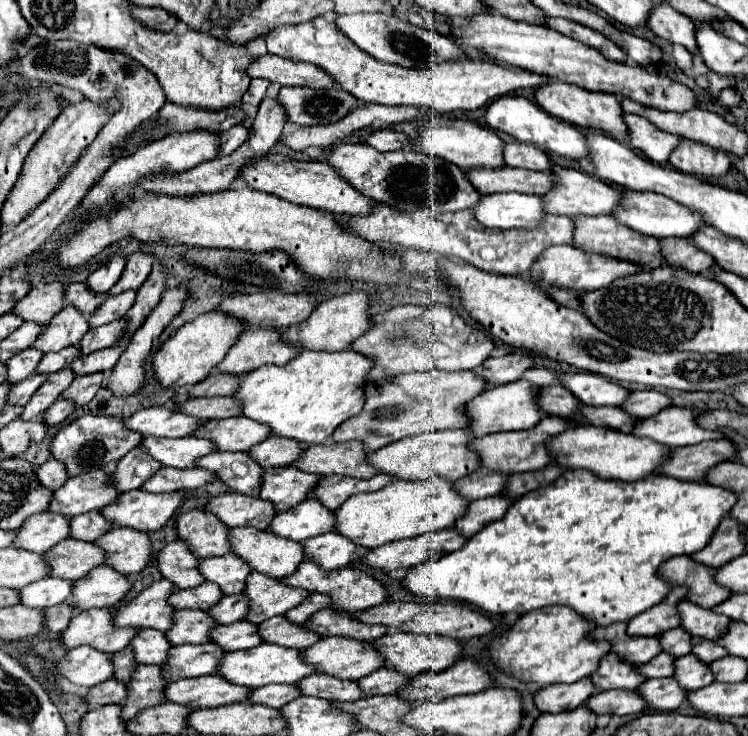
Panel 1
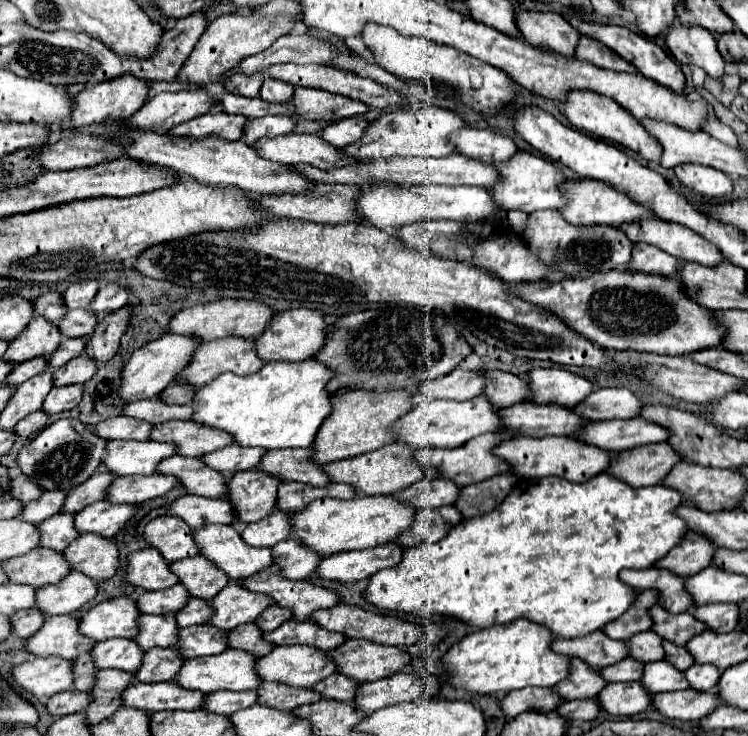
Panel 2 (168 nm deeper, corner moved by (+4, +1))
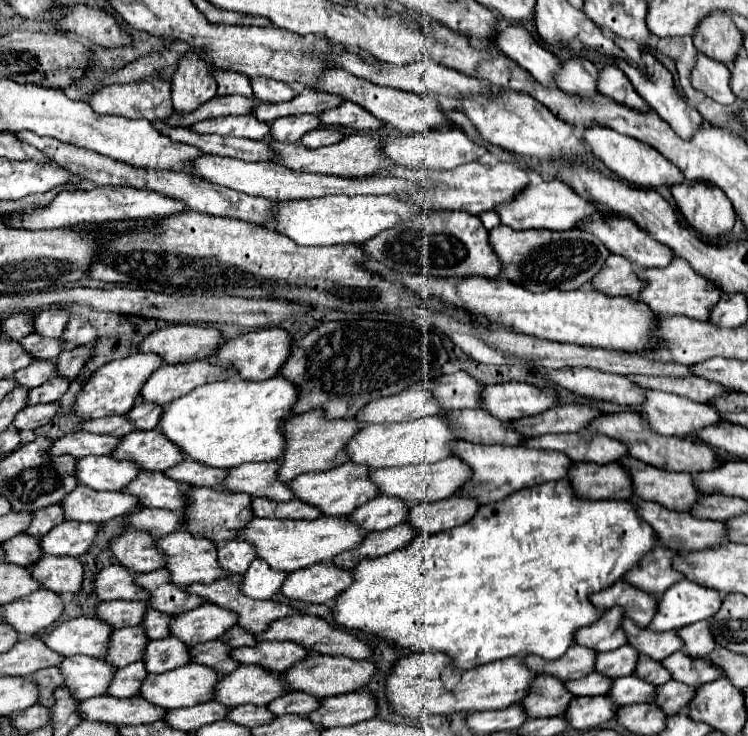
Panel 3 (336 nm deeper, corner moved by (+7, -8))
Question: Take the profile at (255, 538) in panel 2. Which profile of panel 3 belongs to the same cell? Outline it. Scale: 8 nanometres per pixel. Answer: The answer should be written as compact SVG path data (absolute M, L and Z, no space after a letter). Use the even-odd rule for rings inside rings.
M241 539L227 541L217 551L217 561L219 561L221 569L227 571L229 575L245 573L245 569L249 567L249 563L253 559L255 559L255 549L249 543L241 541Z

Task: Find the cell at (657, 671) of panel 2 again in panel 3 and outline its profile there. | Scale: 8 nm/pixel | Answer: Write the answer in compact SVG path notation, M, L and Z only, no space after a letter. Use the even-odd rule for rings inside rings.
M635 675L619 677L613 681L613 687L609 689L609 699L621 705L633 705L633 703L651 703L655 699L655 685L637 679Z

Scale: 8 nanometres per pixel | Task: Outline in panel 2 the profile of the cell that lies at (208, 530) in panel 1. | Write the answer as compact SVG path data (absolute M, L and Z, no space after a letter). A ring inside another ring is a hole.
M170 514L152 520L144 528L144 538L152 548L158 548L168 562L192 558L200 552L196 550L196 542L192 542L192 528Z

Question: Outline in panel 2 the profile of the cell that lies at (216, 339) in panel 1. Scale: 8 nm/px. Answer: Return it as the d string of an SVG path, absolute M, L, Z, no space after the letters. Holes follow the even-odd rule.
M164 334L164 338L158 338L156 342L148 342L146 346L138 348L128 364L122 370L122 388L120 396L126 402L138 402L144 398L156 398L166 386L176 382L180 370L192 362L192 354L200 346L200 338L192 338L192 334Z

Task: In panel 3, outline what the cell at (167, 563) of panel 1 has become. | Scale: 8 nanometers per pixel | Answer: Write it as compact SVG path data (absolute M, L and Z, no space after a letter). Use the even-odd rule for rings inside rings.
M109 565L95 575L93 593L97 595L99 601L147 601L149 593L137 587L133 583L133 577L135 575L129 573L127 569L121 569L119 565Z

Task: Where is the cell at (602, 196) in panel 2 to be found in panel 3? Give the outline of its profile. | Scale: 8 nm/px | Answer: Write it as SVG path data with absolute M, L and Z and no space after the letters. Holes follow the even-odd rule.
M543 181L539 185L529 185L525 187L525 191L521 191L521 195L517 195L517 199L511 199L509 203L501 203L501 207L497 207L495 211L499 215L499 221L507 227L515 227L519 229L551 229L551 231L567 231L573 229L577 221L585 221L587 217L591 217L593 213L597 213L597 209L585 201L581 195L577 195L571 187L567 187L561 181Z

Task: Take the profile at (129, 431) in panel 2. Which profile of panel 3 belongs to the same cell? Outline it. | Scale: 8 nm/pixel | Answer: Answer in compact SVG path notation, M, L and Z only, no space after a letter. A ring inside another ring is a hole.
M85 431L69 433L53 441L49 455L73 455L75 459L87 455L109 455L117 447L119 439L113 435L93 435Z

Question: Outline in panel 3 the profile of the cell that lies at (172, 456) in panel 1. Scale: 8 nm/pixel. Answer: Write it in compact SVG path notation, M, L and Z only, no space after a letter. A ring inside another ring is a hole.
M109 455L85 457L77 461L77 481L95 491L119 491L139 473L129 461L117 461Z

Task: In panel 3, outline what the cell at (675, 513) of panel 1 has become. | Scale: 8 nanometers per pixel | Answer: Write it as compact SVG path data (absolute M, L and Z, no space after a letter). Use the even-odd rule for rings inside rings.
M567 479L549 481L549 483L543 483L537 487L521 489L499 503L479 507L477 515L469 523L463 523L461 527L453 527L453 529L443 531L443 533L433 535L433 537L417 535L403 549L397 549L397 551L383 555L383 557L377 557L377 559L359 561L359 565L355 565L351 569L353 583L335 597L333 619L343 629L353 629L353 631L363 631L363 633L375 635L379 639L389 641L397 649L409 649L409 651L419 649L419 651L445 653L451 659L451 665L461 669L461 671L467 671L467 669L473 669L477 665L485 665L485 663L491 663L491 661L497 661L503 657L515 657L515 655L527 655L527 653L541 655L543 659L553 661L553 659L559 659L571 647L573 633L579 627L591 625L601 617L601 611L591 605L589 595L619 581L631 567L637 565L637 561L643 553L653 549L655 543L657 543L657 537L655 537L653 529L645 521L639 519L635 507L629 501L611 501L611 499L587 501L587 499L575 497L573 487Z

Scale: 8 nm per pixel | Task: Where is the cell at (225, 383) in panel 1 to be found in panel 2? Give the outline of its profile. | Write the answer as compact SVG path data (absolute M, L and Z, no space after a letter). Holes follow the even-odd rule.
M176 382L176 384L172 384L172 386L168 386L162 394L160 394L160 398L164 400L164 402L168 402L168 404L188 404L188 402L192 402L192 394L196 394L196 386L188 386L186 382L184 384L180 384L180 382Z

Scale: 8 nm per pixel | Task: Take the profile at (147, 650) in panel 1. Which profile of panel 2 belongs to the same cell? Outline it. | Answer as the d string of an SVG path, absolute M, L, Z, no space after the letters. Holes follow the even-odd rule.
M128 638L98 642L90 654L98 668L120 668L128 672L136 672L140 660L144 658L144 650L140 650L140 646Z

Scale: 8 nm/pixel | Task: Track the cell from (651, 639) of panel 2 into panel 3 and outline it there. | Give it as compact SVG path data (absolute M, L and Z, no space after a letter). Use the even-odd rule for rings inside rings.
M621 645L615 651L597 653L595 671L601 673L601 675L609 675L611 679L627 677L627 675L631 675L635 671L637 657L639 657L639 653L631 645Z

